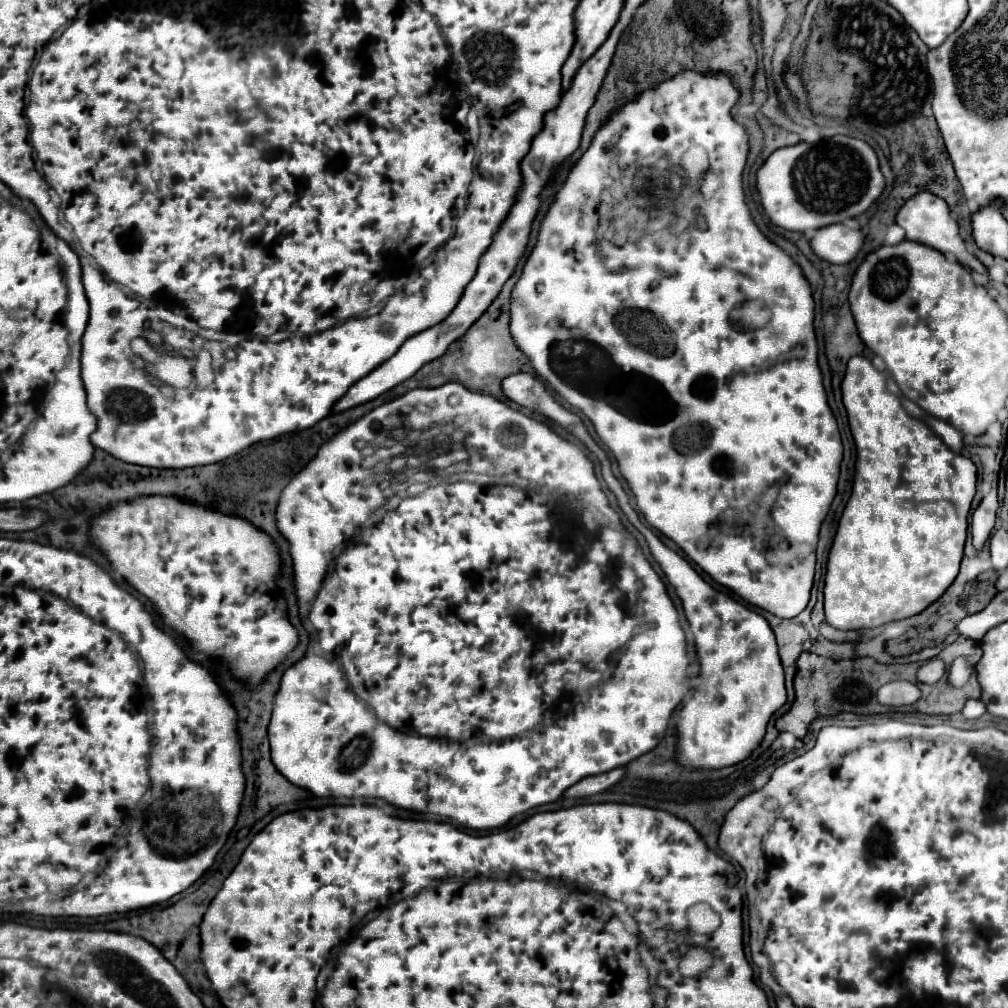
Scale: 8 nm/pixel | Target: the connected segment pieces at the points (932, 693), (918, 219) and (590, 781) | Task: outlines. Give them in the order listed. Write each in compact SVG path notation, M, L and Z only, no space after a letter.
M974 676L960 688L954 688L948 680L940 680L932 686L918 682L918 688L922 690L922 698L912 706L912 712L922 714L956 714L968 698L980 698L980 686Z
M920 192L916 194L914 198L910 198L898 212L896 216L896 224L900 224L904 230L906 230L906 240L912 240L912 242L920 242L920 244L926 244L926 246L932 246L934 250L940 250L942 254L954 254L956 260L976 272L986 272L986 268L978 262L976 256L972 256L966 246L964 246L964 240L960 236L960 228L958 228L958 222L952 220L950 216L950 208L948 204L930 194L930 192Z
M614 768L610 772L604 774L596 774L596 776L586 776L580 782L576 782L574 786L570 786L564 792L564 798L584 798L584 796L592 796L598 794L606 788L610 788L612 784L616 784L620 778L624 776L624 768Z

